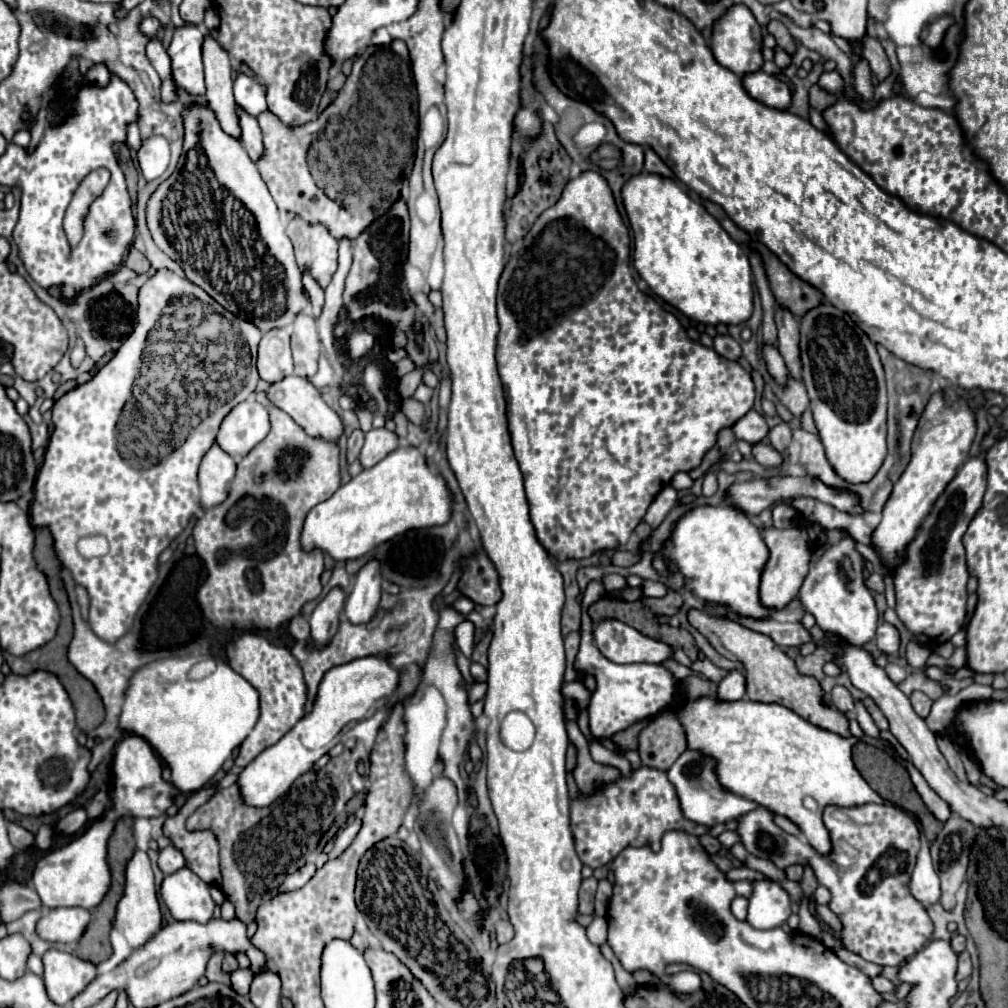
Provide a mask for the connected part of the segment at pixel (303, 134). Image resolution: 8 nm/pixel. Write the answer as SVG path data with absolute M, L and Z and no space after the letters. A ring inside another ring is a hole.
M262 112L258 116L258 122L260 122L262 134L264 134L264 146L266 146L264 156L258 162L258 170L272 194L274 202L278 204L278 208L288 214L298 214L308 224L324 224L324 228L328 228L328 232L336 240L342 240L342 238L354 240L356 236L360 236L360 232L364 232L364 228L368 228L368 224L372 224L374 216L368 212L364 212L362 216L352 216L340 204L330 200L314 184L312 174L306 166L308 148L318 140L318 134L320 134L320 132L316 132L316 120L304 124L304 126L298 126L298 128L286 128L272 112Z

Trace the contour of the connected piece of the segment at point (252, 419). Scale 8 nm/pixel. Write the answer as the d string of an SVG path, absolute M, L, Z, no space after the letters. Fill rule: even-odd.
M254 398L240 402L222 420L216 444L232 458L240 460L270 432L268 410Z

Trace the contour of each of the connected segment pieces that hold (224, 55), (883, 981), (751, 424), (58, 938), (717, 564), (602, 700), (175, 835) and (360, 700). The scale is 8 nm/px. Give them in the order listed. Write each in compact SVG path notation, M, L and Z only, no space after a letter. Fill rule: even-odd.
M206 32L202 44L204 72L206 72L206 104L216 114L220 128L240 140L240 120L236 120L236 104L232 96L232 62L228 52Z
M884 976L874 978L872 984L874 984L874 988L876 988L878 992L882 992L882 994L894 994L894 992L896 992L896 986L894 986L888 978L884 978Z
M756 410L746 412L734 426L732 426L734 434L738 440L746 440L748 444L756 444L760 442L766 434L768 434L768 424L764 420L762 414L758 414Z
M54 908L44 912L36 932L50 942L76 944L88 926L88 920L92 920L92 914L86 908Z
M730 504L700 506L688 512L676 524L676 530L664 544L664 550L656 554L654 568L660 574L668 574L666 562L674 562L686 580L684 588L706 602L756 620L770 618L774 614L760 604L760 576L768 562L768 546L764 544L760 530Z
M597 581L589 583L583 593L580 626L582 640L580 640L576 660L574 660L574 670L586 670L588 674L592 674L596 678L596 684L598 684L594 690L592 702L590 702L590 730L596 738L612 738L616 732L626 730L628 726L636 724L638 720L654 718L654 716L660 716L662 712L670 710L674 684L678 682L660 664L614 664L600 654L600 650L594 646L593 624L588 614L588 608L605 593L602 584Z
M212 784L212 786L206 786L202 788L200 792L192 794L186 804L178 810L176 816L168 816L166 822L164 822L164 836L172 840L172 844L184 854L186 858L186 866L198 874L206 884L212 884L212 886L220 886L220 860L218 860L218 840L214 836L214 832L208 832L208 830L200 830L200 832L190 832L186 830L186 818L196 810L200 808L202 804L206 804L218 790L218 784Z
M376 656L352 660L348 664L340 664L340 668L330 668L324 674L324 680L320 680L312 710L306 712L294 724L294 728L286 732L274 746L266 748L254 762L250 762L240 772L238 786L244 802L256 808L270 806L292 786L298 776L308 772L320 756L324 756L332 746L336 746L350 728L370 718L380 706L384 706L396 690L398 680L400 672L394 670L384 658Z

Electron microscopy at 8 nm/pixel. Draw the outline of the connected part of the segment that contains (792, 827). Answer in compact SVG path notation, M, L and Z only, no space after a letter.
M774 816L774 822L784 830L784 832L788 832L788 834L794 834L794 836L800 836L800 828L796 828L796 824L792 822L792 820L788 820L786 816Z

